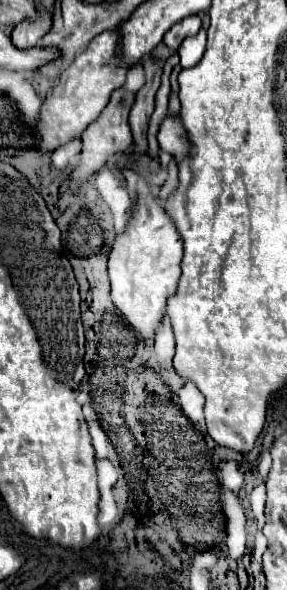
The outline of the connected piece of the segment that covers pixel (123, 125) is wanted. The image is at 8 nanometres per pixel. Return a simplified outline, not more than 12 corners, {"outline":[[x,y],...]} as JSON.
{"outline":[[114,90],[82,132],[72,186],[96,174],[132,144],[134,94]]}

